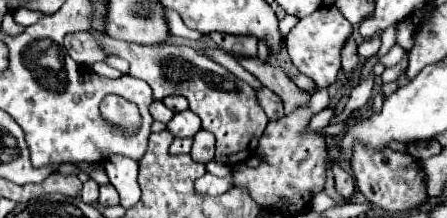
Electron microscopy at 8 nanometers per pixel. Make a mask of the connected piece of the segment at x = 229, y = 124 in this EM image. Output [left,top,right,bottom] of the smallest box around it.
[91,30,269,166]

